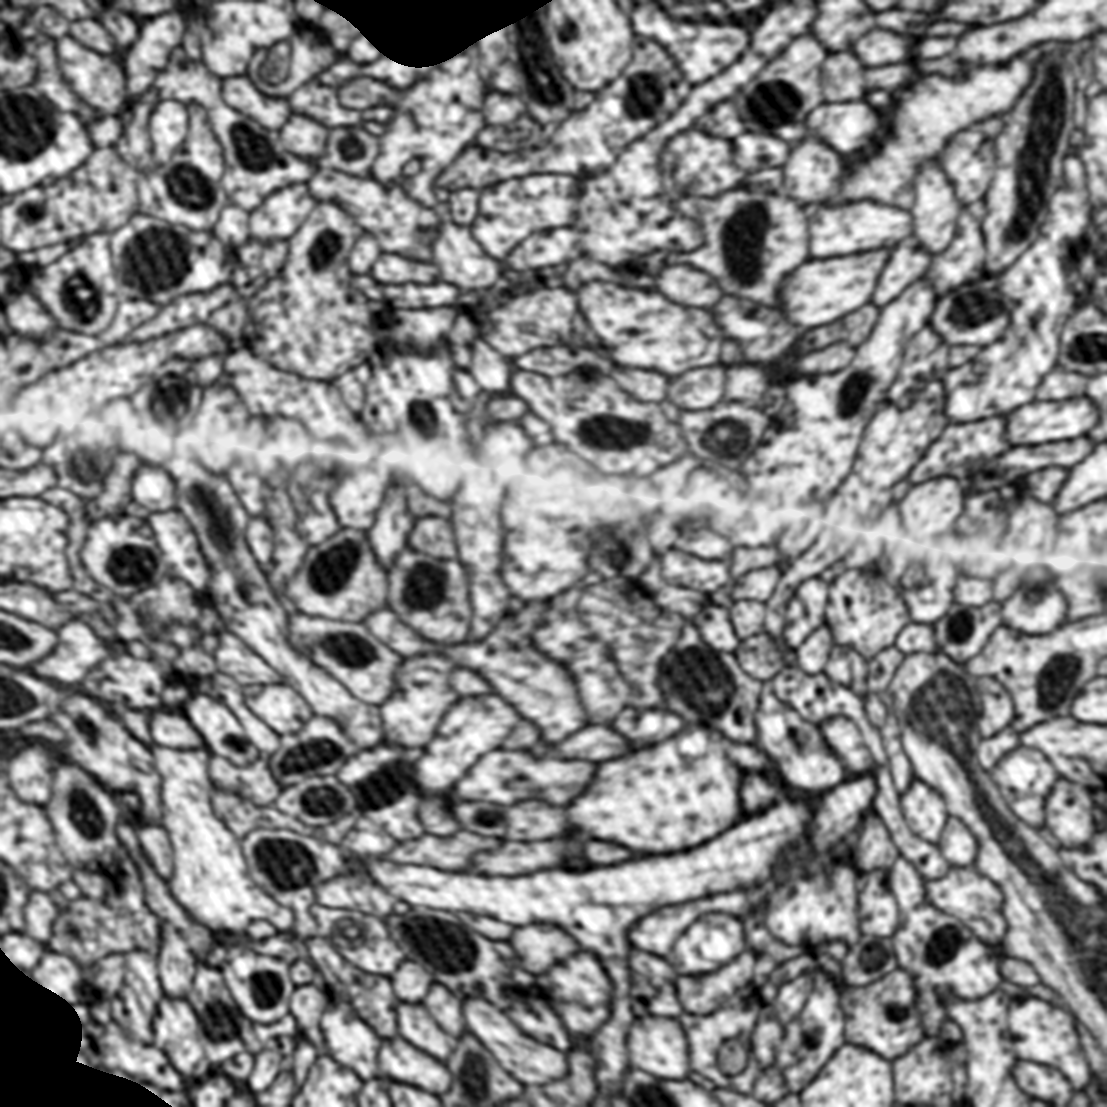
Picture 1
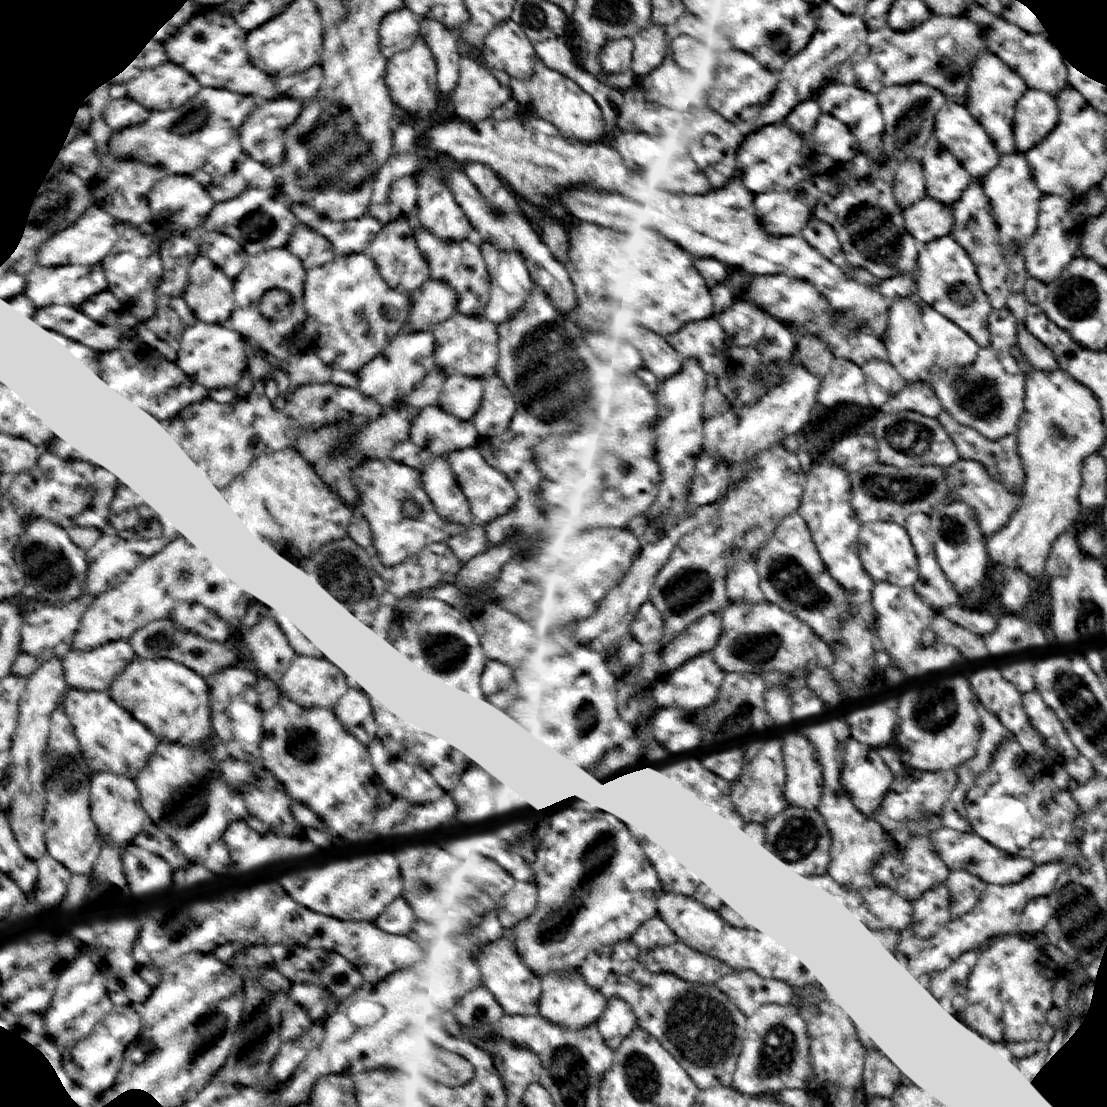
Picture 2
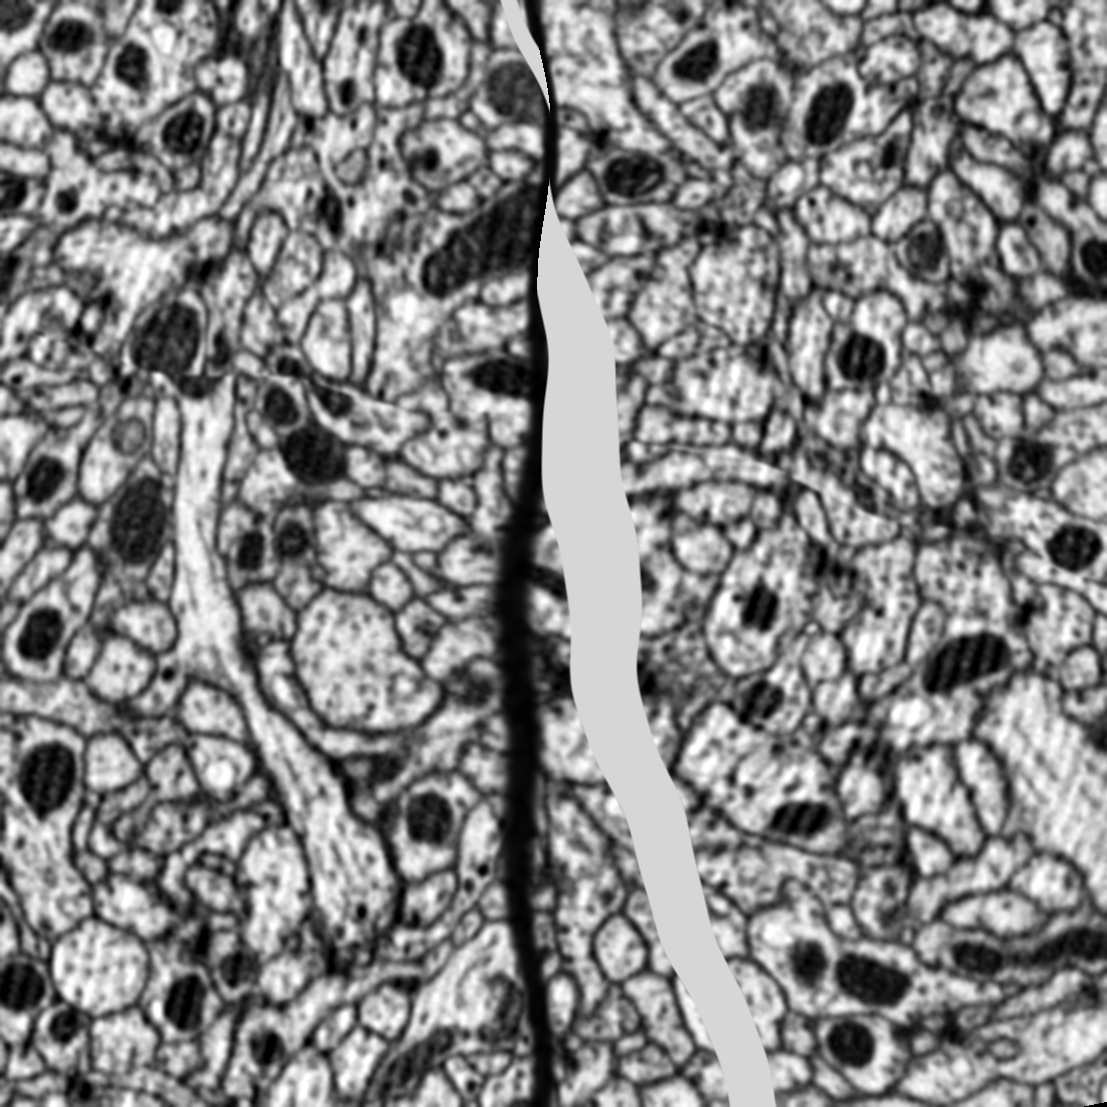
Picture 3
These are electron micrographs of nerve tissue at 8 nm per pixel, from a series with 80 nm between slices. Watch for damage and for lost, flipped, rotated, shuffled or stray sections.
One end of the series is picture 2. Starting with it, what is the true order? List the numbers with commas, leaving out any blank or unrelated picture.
2, 1, 3

